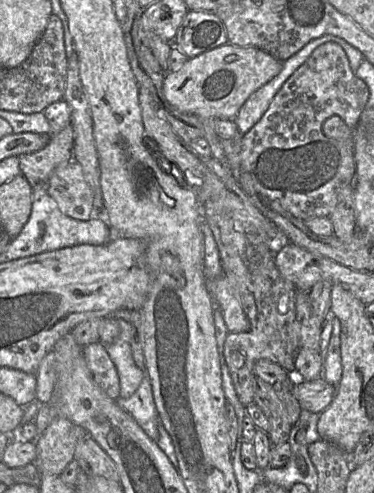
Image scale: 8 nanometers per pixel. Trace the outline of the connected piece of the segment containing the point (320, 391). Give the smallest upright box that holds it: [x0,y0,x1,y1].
[292,377,337,414]

